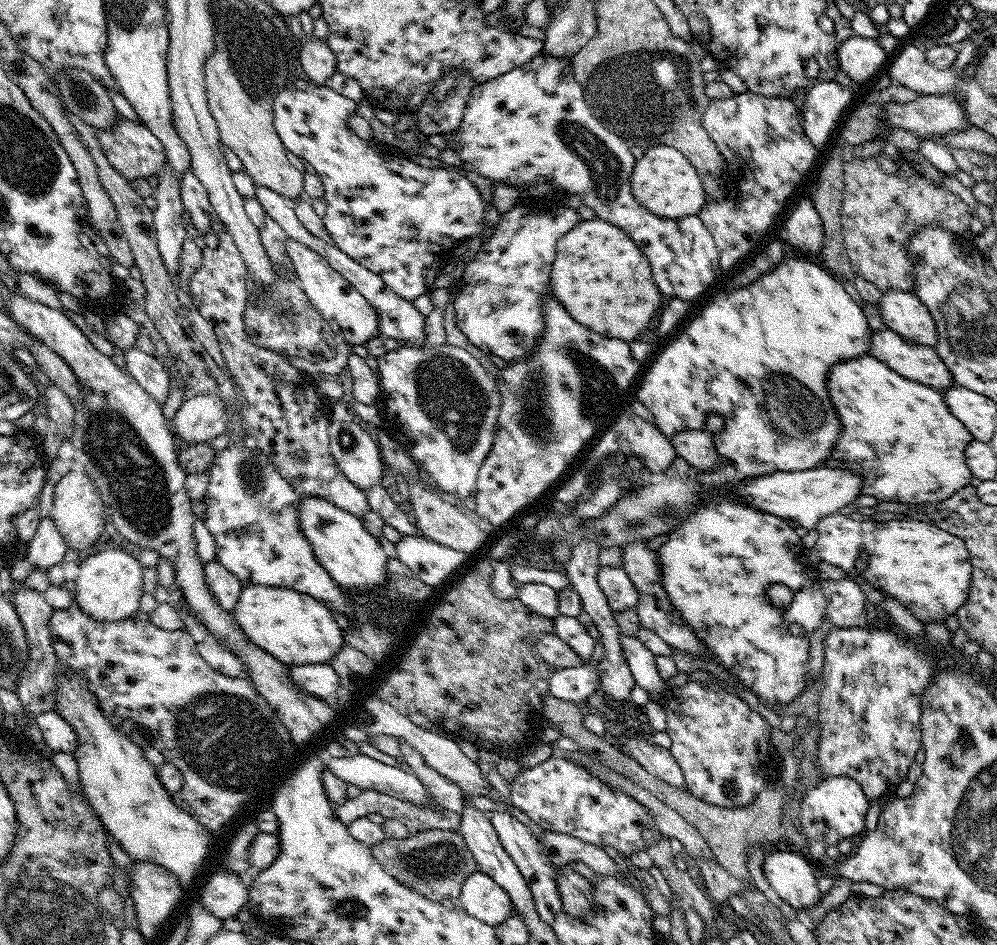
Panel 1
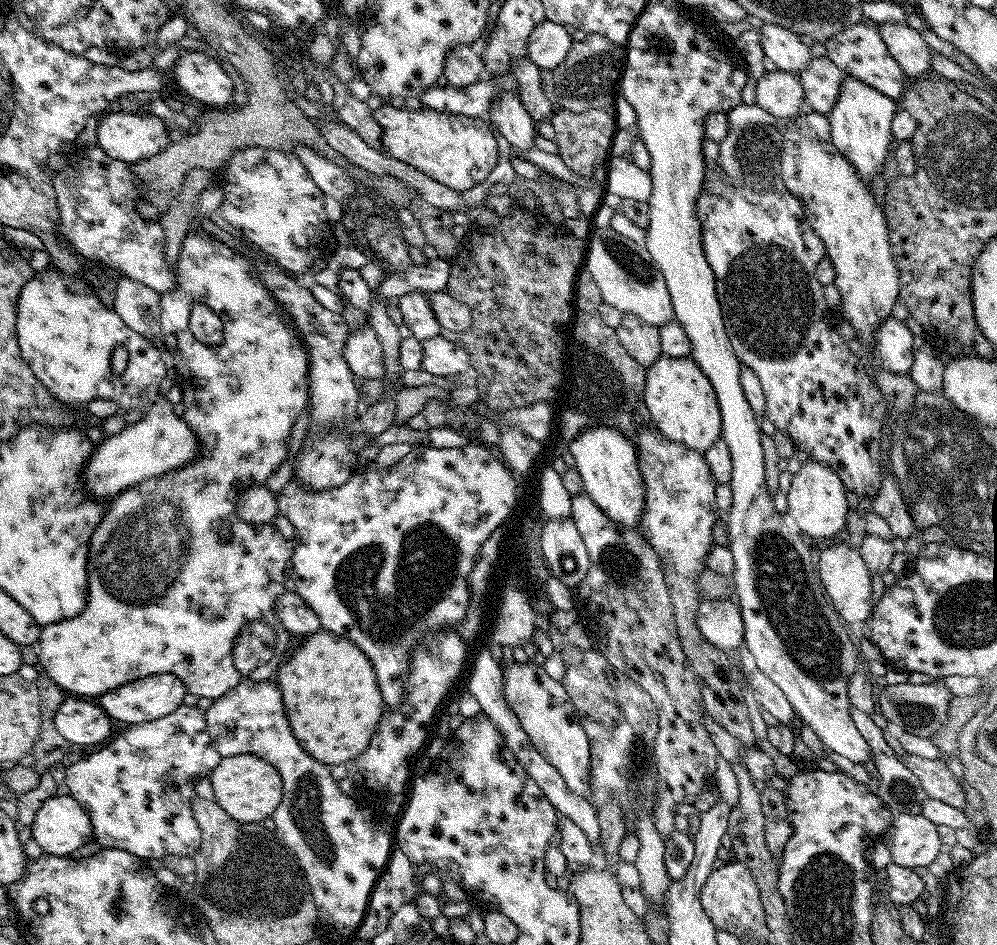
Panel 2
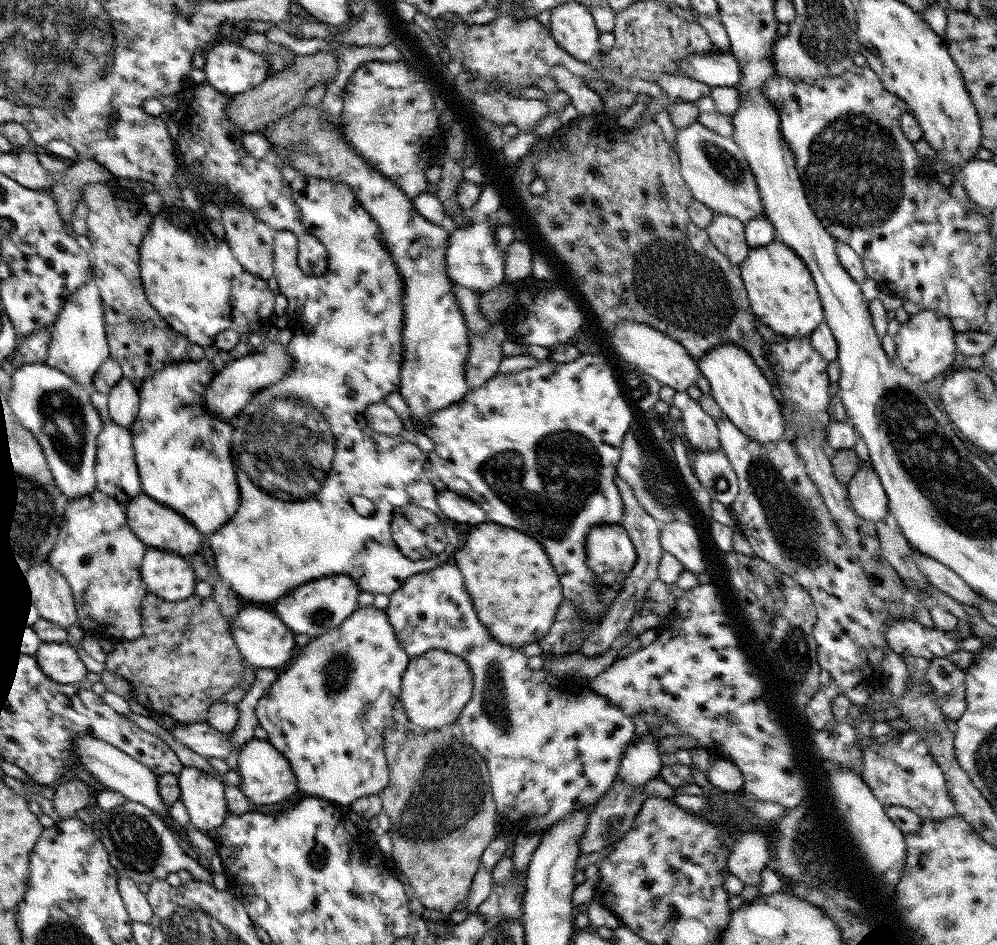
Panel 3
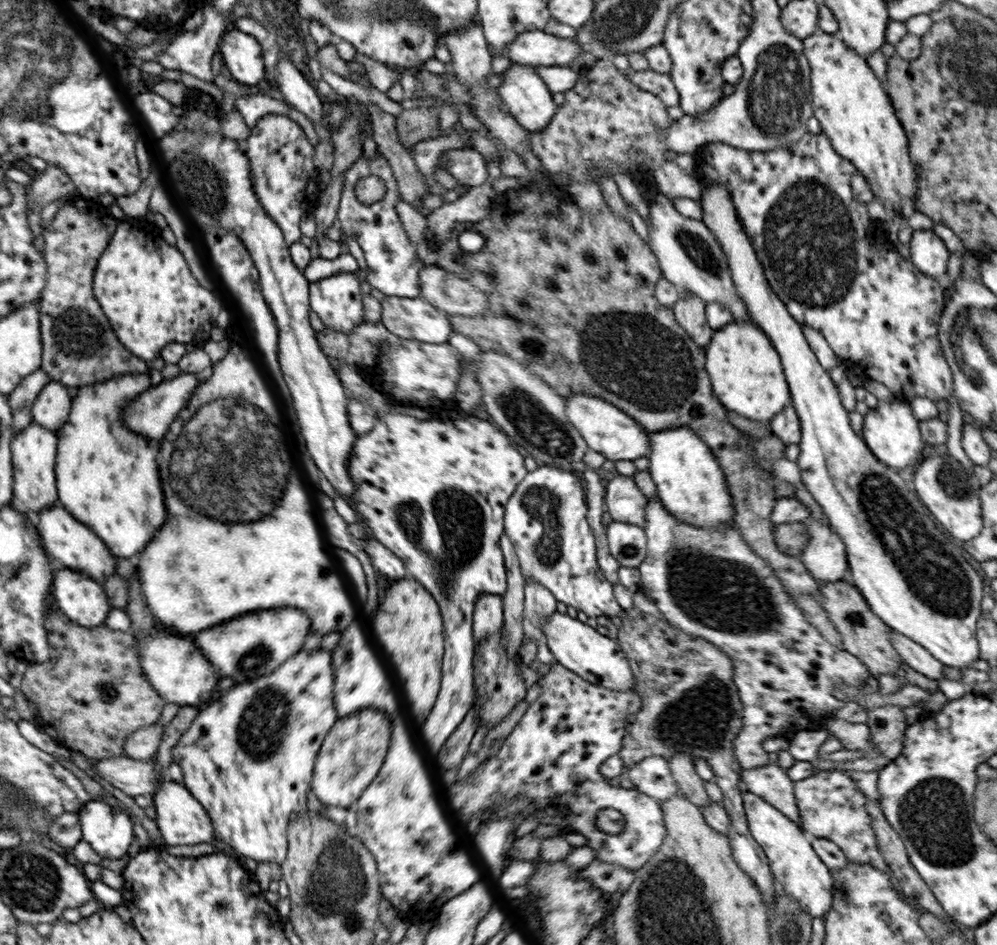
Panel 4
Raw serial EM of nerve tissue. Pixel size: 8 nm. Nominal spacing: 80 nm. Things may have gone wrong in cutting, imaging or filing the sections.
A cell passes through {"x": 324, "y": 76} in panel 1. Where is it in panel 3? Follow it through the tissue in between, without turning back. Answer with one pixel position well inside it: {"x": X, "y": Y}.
{"x": 750, "y": 855}

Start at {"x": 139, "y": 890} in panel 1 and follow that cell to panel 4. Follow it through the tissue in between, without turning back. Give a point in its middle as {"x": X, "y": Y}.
{"x": 862, "y": 17}

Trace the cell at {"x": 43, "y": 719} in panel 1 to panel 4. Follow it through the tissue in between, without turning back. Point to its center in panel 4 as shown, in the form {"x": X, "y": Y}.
{"x": 927, "y": 251}

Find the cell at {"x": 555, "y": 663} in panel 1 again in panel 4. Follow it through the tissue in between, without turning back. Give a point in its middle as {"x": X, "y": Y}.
{"x": 445, "y": 291}

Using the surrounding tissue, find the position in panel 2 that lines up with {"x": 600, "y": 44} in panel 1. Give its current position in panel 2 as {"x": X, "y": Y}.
{"x": 288, "y": 938}

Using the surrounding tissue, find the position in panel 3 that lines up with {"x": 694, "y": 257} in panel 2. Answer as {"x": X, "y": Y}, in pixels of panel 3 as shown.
{"x": 776, "y": 139}

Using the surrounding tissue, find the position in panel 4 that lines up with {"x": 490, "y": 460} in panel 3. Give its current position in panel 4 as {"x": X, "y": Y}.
{"x": 399, "y": 507}

